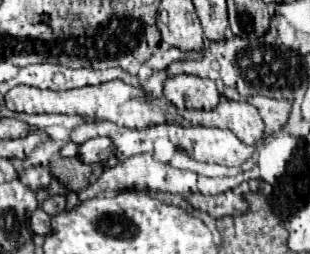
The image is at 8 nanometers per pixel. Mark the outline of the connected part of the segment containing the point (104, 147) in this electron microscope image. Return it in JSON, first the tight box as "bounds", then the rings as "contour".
{"bounds":[78,138,114,164],"contour":[[[92,138],[88,142],[84,142],[80,148],[78,148],[78,158],[84,162],[84,164],[98,164],[98,162],[106,162],[110,156],[114,156],[114,146],[112,146],[112,140],[110,138]]]}

